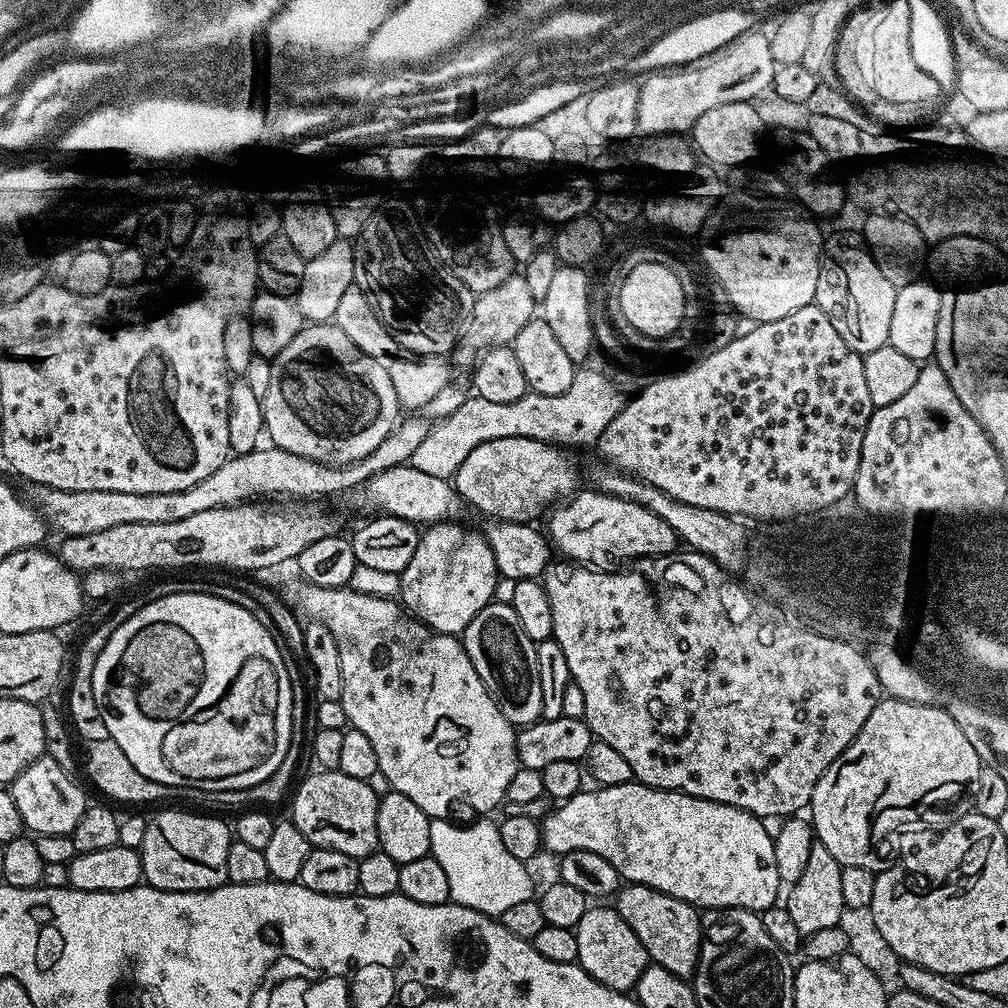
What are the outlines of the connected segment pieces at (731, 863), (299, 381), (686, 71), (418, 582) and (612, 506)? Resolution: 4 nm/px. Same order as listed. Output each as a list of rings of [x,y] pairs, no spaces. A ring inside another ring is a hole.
[[[633,782],[630,784],[619,784],[609,788],[600,786],[595,789],[597,792],[581,790],[577,796],[571,796],[563,801],[559,806],[553,807],[542,820],[542,844],[545,849],[556,853],[573,852],[574,850],[590,850],[594,854],[602,854],[610,866],[620,875],[621,881],[630,884],[644,884],[647,888],[658,890],[667,896],[678,898],[682,902],[692,905],[697,910],[704,908],[716,908],[723,910],[726,908],[744,908],[748,912],[762,914],[767,908],[773,907],[777,903],[776,895],[782,892],[782,881],[778,874],[778,866],[774,862],[774,836],[771,831],[764,829],[765,821],[759,816],[752,815],[751,812],[744,812],[741,808],[719,804],[713,800],[699,800],[696,796],[687,796],[685,792],[674,792],[667,788],[652,788],[648,784]]]
[[[334,322],[309,323],[293,338],[290,346],[286,346],[286,350],[282,350],[282,354],[278,354],[276,359],[271,361],[270,368],[273,368],[273,372],[268,376],[268,397],[265,395],[262,400],[266,436],[267,439],[272,439],[269,441],[275,447],[286,450],[290,454],[298,454],[311,460],[331,462],[336,466],[351,464],[357,458],[368,456],[374,450],[378,450],[378,446],[382,444],[398,423],[402,409],[398,402],[398,394],[394,394],[394,385],[390,382],[387,367],[381,361],[370,358],[370,354],[362,354],[362,350],[358,350],[358,346],[354,346],[354,342],[350,342],[350,338],[346,338],[346,334],[342,334],[342,330],[338,330],[338,326]]]
[[[751,30],[699,66],[653,71],[645,75],[640,84],[636,132],[644,138],[668,138],[664,136],[672,136],[675,132],[691,133],[694,122],[698,122],[706,110],[714,110],[714,106],[726,106],[730,102],[755,101],[755,96],[771,85],[772,74],[777,67],[768,36]]]
[[[437,522],[420,532],[418,548],[400,573],[399,599],[433,632],[460,634],[478,610],[493,603],[498,571],[492,547],[481,533],[448,523]]]
[[[600,490],[577,491],[566,503],[557,505],[547,520],[546,530],[553,547],[574,562],[599,572],[613,572],[622,560],[632,560],[635,556],[664,556],[678,545],[674,529],[649,508]]]

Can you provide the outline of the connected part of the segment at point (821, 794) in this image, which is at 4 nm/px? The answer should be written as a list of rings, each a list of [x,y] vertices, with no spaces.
[[[881,699],[848,749],[826,769],[822,778],[818,778],[810,805],[812,831],[819,844],[826,846],[840,865],[877,869],[879,865],[873,846],[899,824],[912,824],[921,819],[926,824],[947,826],[965,819],[973,811],[981,758],[951,714],[943,707],[936,707],[940,706]]]

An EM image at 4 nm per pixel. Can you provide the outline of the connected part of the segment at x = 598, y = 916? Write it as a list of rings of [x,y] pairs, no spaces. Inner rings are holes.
[[[589,907],[586,914],[576,923],[578,938],[578,963],[602,986],[614,992],[631,993],[639,985],[650,963],[647,950],[638,942],[638,934],[616,912],[615,907]]]

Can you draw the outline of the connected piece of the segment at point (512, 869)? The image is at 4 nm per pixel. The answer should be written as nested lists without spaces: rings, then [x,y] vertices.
[[[488,818],[477,820],[480,820],[477,824],[459,828],[451,824],[451,819],[433,819],[430,826],[430,855],[436,859],[438,866],[442,866],[446,879],[450,881],[451,903],[498,918],[510,910],[510,906],[533,899],[532,876],[528,873],[529,865],[506,850],[499,823],[491,824]]]

